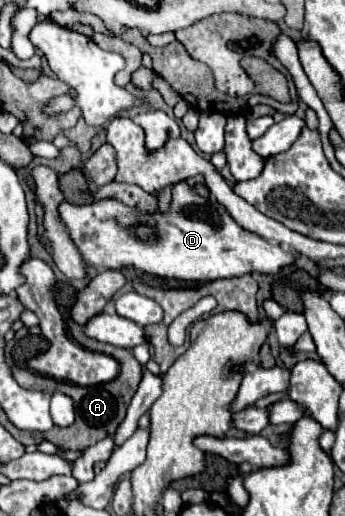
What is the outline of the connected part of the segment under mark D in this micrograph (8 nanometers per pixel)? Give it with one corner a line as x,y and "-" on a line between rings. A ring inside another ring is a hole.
186,181
172,185
172,203
164,213
156,211
152,215
136,207
128,207
116,199
104,199
82,207
64,201
60,205
60,217
84,255
84,261
92,267
134,267
158,277
206,283
214,279
232,279
246,273
278,275
284,267
298,261
296,251
242,229
230,217
226,207
222,207
214,197
200,197
-
136,225
148,225
154,231
140,237
134,231

